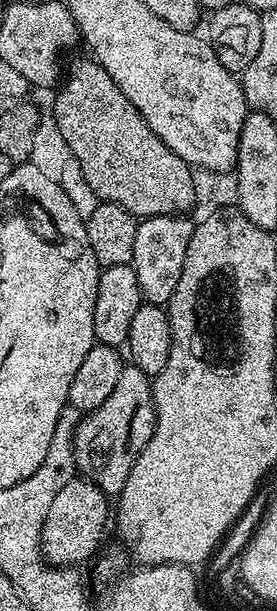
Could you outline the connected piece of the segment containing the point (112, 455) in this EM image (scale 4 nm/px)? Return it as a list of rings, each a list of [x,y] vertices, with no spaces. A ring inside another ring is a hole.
[[[133,364],[124,365],[117,385],[113,387],[113,393],[105,400],[105,404],[101,404],[101,408],[96,410],[86,411],[75,429],[73,452],[76,471],[97,484],[97,488],[101,488],[109,496],[117,496],[123,491],[137,451],[145,448],[147,439],[153,436],[155,423],[152,415],[148,411],[146,414],[139,410],[139,406],[151,406],[151,384],[152,379],[141,372],[141,368]],[[131,438],[135,441],[132,447]]]

